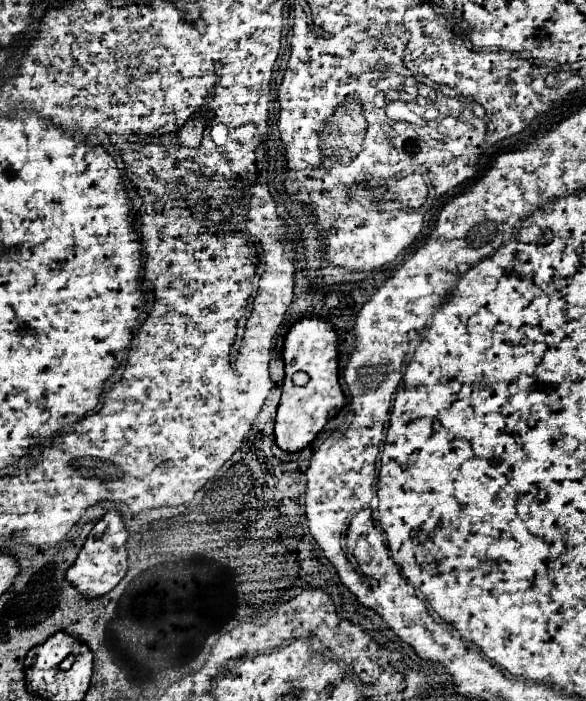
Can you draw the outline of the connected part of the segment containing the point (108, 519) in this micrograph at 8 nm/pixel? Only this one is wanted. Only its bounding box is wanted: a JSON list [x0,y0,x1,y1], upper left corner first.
[66,511,128,597]

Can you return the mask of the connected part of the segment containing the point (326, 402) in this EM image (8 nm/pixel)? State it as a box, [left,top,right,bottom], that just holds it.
[276,317,346,451]

